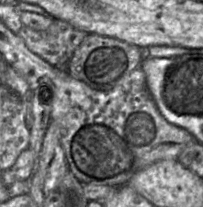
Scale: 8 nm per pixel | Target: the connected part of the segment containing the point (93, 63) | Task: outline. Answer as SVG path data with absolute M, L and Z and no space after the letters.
M88 34L74 51L66 69L73 78L91 88L107 91L115 87L125 75L140 67L140 49L113 37Z

